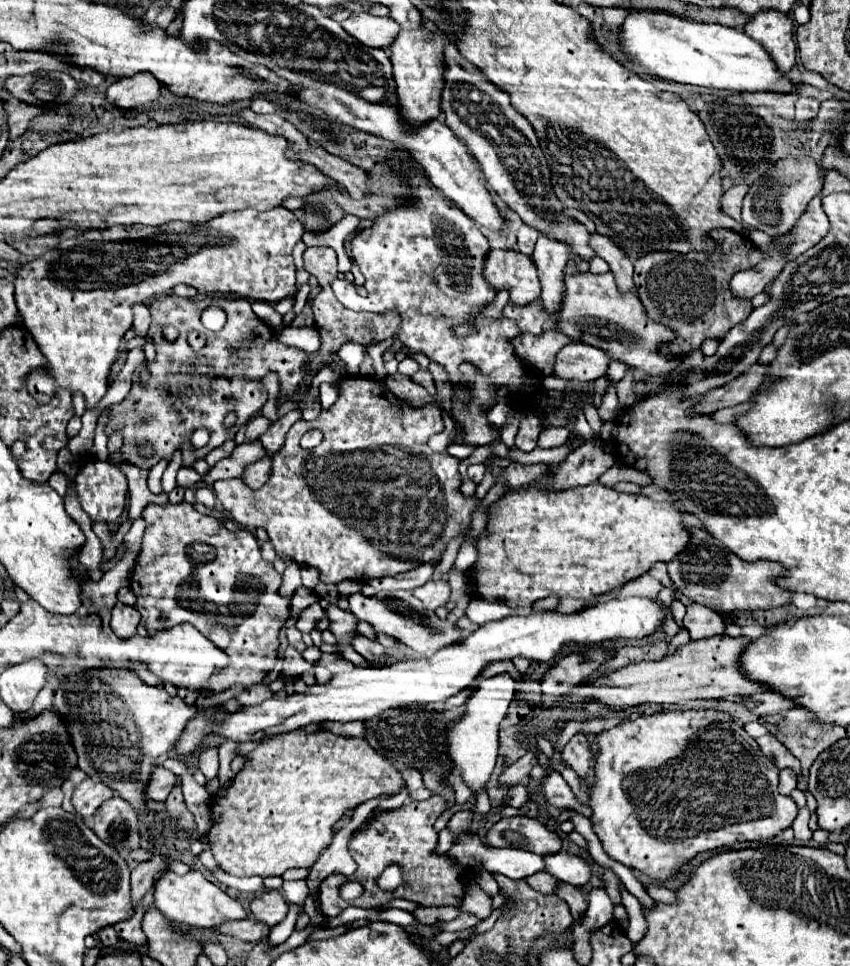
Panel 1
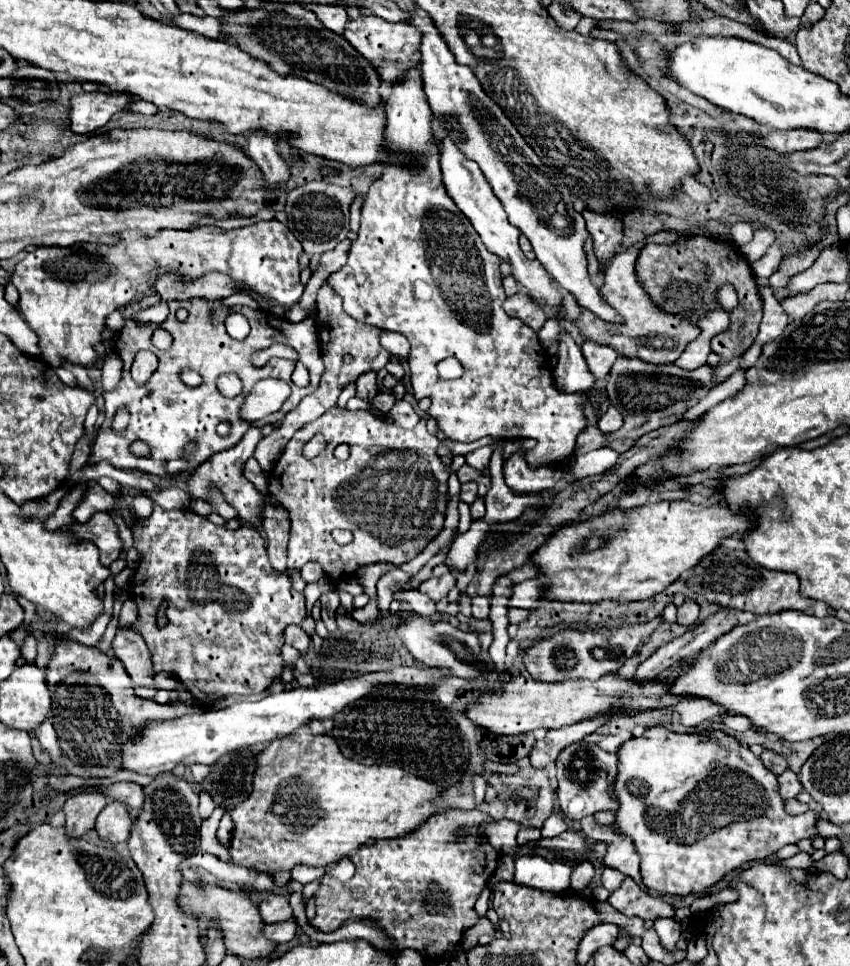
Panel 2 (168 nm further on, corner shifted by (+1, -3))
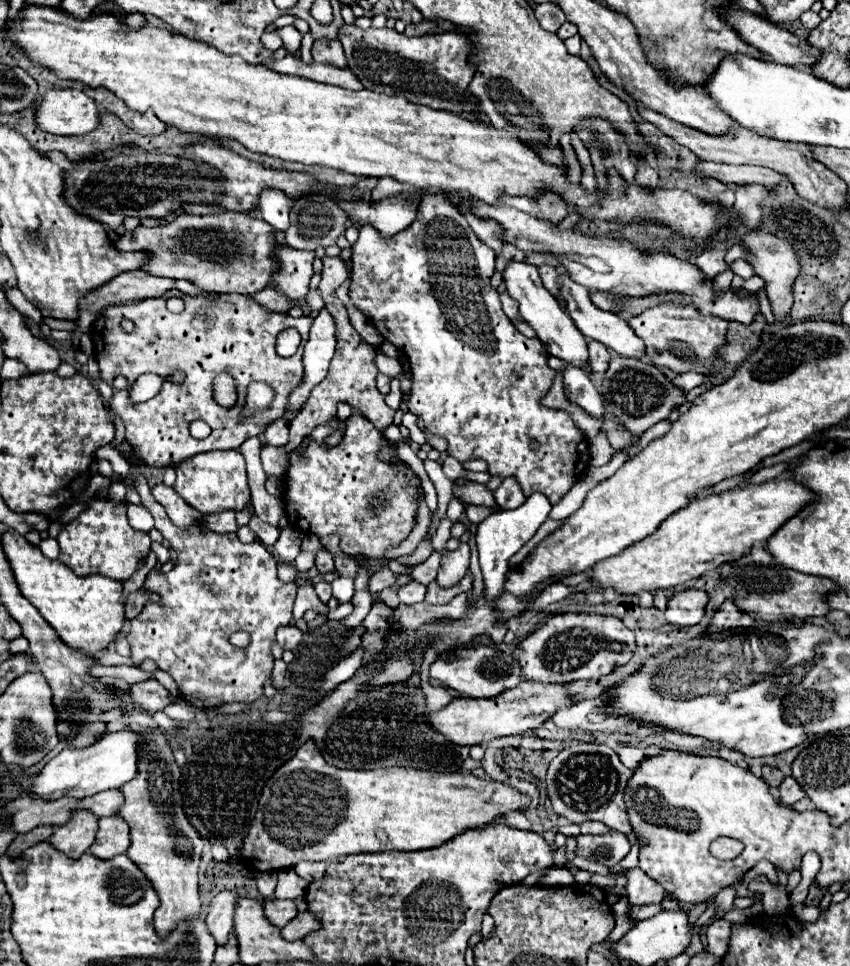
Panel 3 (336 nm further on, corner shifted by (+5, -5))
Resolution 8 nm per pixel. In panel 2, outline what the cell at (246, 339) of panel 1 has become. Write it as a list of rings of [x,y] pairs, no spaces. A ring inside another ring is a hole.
[[[150,294],[150,296],[144,296],[138,302],[128,304],[122,310],[122,314],[126,318],[126,324],[124,324],[122,336],[114,344],[114,348],[116,348],[116,352],[124,360],[124,378],[120,380],[120,384],[118,384],[118,388],[114,392],[104,392],[106,420],[104,420],[100,432],[98,432],[96,442],[94,442],[94,452],[92,452],[92,462],[94,464],[100,462],[100,460],[108,460],[116,468],[140,470],[140,472],[148,472],[148,474],[164,478],[164,476],[174,476],[174,474],[180,474],[180,472],[192,472],[202,462],[206,462],[212,454],[218,454],[222,450],[228,450],[228,448],[236,446],[238,440],[248,430],[248,426],[252,426],[252,422],[246,422],[246,420],[240,418],[240,410],[244,406],[246,396],[254,388],[254,384],[264,380],[264,378],[278,378],[278,380],[284,380],[284,382],[292,384],[290,376],[292,376],[292,372],[296,368],[296,362],[292,362],[292,360],[270,358],[260,368],[252,366],[252,356],[256,352],[268,348],[274,342],[288,344],[288,346],[292,346],[300,354],[300,362],[310,372],[310,384],[306,388],[292,386],[292,394],[284,402],[284,406],[276,414],[270,414],[270,416],[266,416],[262,420],[256,420],[254,424],[256,426],[264,426],[264,424],[280,422],[286,412],[290,412],[304,396],[312,394],[318,388],[318,382],[320,382],[324,366],[322,366],[320,340],[318,340],[318,330],[316,330],[314,318],[306,318],[306,320],[302,320],[298,324],[292,324],[292,322],[272,314],[272,322],[270,322],[270,314],[268,312],[258,312],[258,310],[252,310],[248,306],[230,306],[228,308],[228,306],[220,304],[218,300],[212,302],[212,300],[204,300],[204,298],[194,298],[194,300],[186,300],[186,302],[182,302],[182,300],[168,302],[170,314],[168,314],[168,318],[162,324],[138,324],[138,322],[134,322],[134,318],[132,318],[134,314],[138,314],[138,312],[142,312],[148,306],[158,304],[158,302],[160,302],[160,296],[158,294]],[[180,306],[190,312],[186,322],[178,322],[176,316],[174,316],[174,312]],[[210,312],[214,312],[214,320],[210,318]],[[232,312],[242,312],[248,318],[252,330],[246,336],[246,340],[234,340],[234,338],[228,336],[228,332],[224,328],[224,320]],[[158,326],[168,330],[174,336],[174,344],[172,344],[172,348],[168,352],[160,352],[158,348],[154,348],[150,344],[150,334]],[[138,350],[152,350],[158,356],[158,370],[154,372],[154,376],[150,378],[150,382],[146,386],[136,386],[132,382],[132,378],[130,378],[130,366],[132,366],[134,354]],[[182,368],[198,370],[198,374],[202,376],[202,384],[196,386],[196,388],[188,388],[186,384],[182,384],[182,380],[180,380]],[[226,372],[238,374],[242,384],[244,384],[242,394],[236,396],[236,398],[224,398],[218,392],[218,388],[216,388],[216,378],[220,374],[226,374]],[[120,406],[126,406],[132,416],[130,416],[130,424],[128,424],[126,432],[124,434],[114,434],[112,432],[112,418],[114,418],[114,412]],[[224,420],[232,422],[232,432],[230,432],[228,438],[222,438],[222,436],[216,434],[216,424],[220,424]],[[134,440],[142,440],[142,442],[146,442],[150,446],[152,454],[150,454],[148,460],[140,460],[134,454],[130,454],[128,446]],[[188,440],[196,440],[198,442],[198,448],[196,448],[196,452],[194,452],[194,456],[190,460],[184,458],[184,446],[186,446]]]

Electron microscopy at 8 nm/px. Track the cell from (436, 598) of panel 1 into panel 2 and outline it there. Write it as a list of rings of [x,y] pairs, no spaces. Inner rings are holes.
[[[446,574],[446,576],[440,576],[440,578],[430,578],[426,582],[420,584],[420,592],[426,594],[428,598],[432,598],[434,602],[442,600],[448,596],[448,592],[456,586],[456,578],[452,574]]]

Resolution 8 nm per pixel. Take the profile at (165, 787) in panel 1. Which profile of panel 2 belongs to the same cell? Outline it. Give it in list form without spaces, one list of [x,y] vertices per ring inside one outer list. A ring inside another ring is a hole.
[[[116,782],[112,786],[102,786],[100,788],[102,794],[112,796],[118,802],[124,802],[130,808],[140,810],[144,806],[144,786],[136,784],[136,782]]]

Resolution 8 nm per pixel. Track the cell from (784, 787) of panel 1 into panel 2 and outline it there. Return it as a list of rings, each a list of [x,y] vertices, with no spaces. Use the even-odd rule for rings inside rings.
[[[786,770],[784,774],[780,774],[780,776],[778,776],[778,784],[780,784],[780,796],[782,796],[784,800],[794,798],[794,796],[802,790],[802,784],[800,784],[798,776],[792,774],[792,770]]]

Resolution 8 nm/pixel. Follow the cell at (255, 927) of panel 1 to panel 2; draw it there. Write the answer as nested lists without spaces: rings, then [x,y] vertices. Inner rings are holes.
[[[286,920],[286,922],[276,922],[276,924],[264,924],[262,934],[274,942],[290,942],[296,934],[296,922]]]

